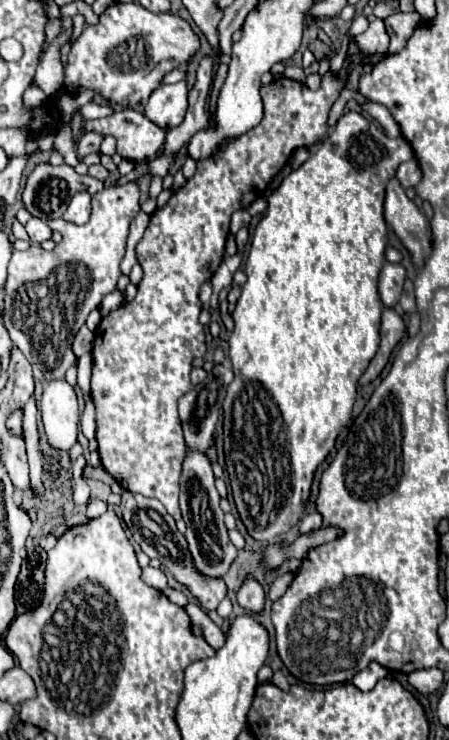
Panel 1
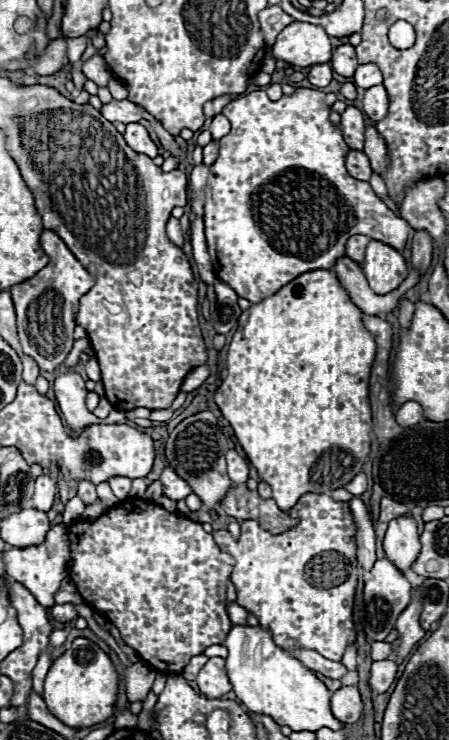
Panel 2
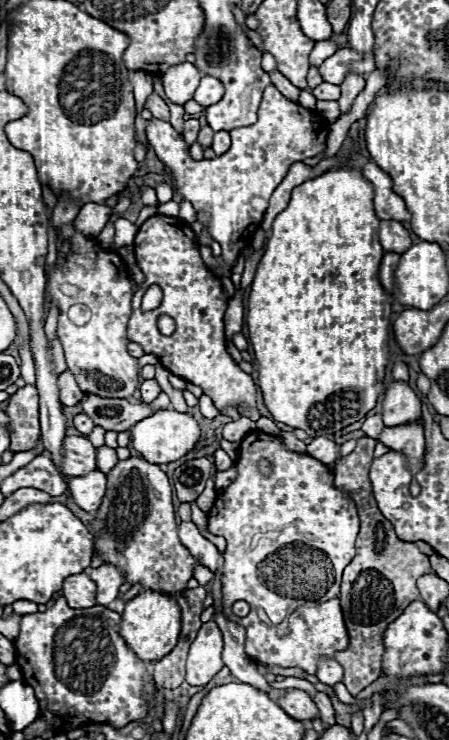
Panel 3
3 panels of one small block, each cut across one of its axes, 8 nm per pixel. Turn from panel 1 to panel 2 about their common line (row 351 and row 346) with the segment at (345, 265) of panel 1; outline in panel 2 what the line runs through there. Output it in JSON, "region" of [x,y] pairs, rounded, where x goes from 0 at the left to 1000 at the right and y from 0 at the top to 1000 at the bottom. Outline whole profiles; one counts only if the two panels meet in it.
{"region":[[[695,365],[682,370],[668,370],[650,381],[641,381],[628,392],[619,392],[610,400],[561,411],[530,441],[530,449],[521,451],[512,470],[508,470],[508,511],[494,514],[490,524],[477,532],[477,541],[486,551],[494,554],[494,562],[512,570],[530,597],[539,600],[552,622],[575,635],[579,646],[592,649],[606,659],[606,673],[615,676],[624,689],[646,689],[664,673],[682,665],[713,665],[731,668],[744,659],[762,659],[775,654],[806,632],[824,614],[824,581],[829,581],[829,557],[824,557],[824,541],[820,541],[820,514],[824,514],[824,497],[837,481],[837,462],[833,454],[811,443],[806,438],[806,419],[780,405],[775,395],[753,381],[744,365]]]}

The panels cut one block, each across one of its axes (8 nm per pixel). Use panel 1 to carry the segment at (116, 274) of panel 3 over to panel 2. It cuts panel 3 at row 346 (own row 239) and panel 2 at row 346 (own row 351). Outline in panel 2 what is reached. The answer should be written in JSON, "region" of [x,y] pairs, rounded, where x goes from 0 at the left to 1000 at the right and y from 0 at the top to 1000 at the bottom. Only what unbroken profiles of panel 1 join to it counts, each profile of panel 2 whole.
{"region":[[[98,311],[89,327],[98,341],[111,346],[107,359],[80,368],[58,381],[27,386],[22,397],[36,414],[36,446],[49,476],[80,486],[89,500],[120,503],[147,486],[147,478],[156,478],[160,473],[174,408],[209,386],[214,378],[120,314]]]}

